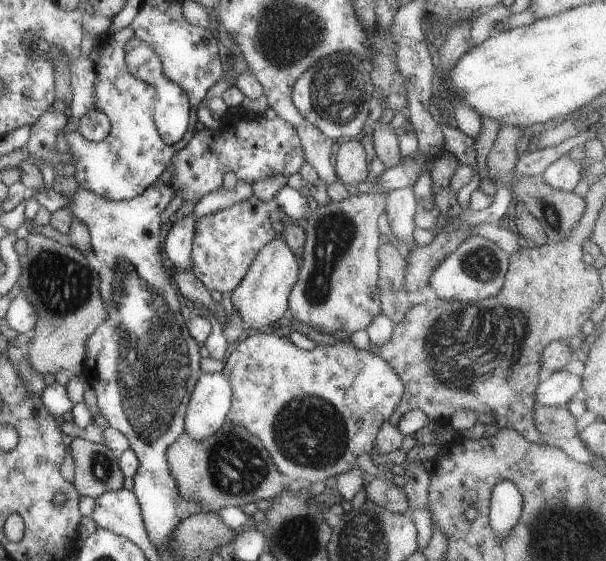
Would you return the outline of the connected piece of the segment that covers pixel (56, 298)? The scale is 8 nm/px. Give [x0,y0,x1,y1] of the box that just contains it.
[17,224,107,376]

